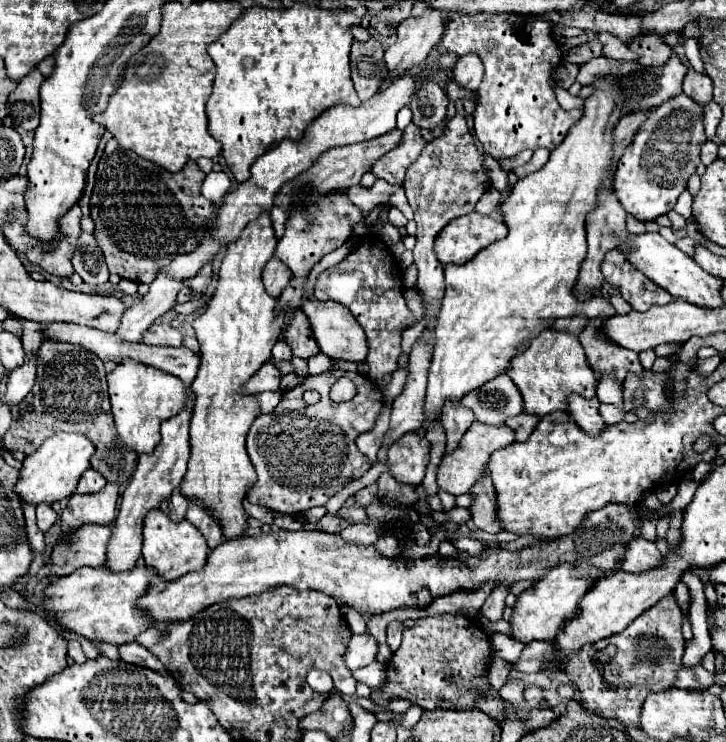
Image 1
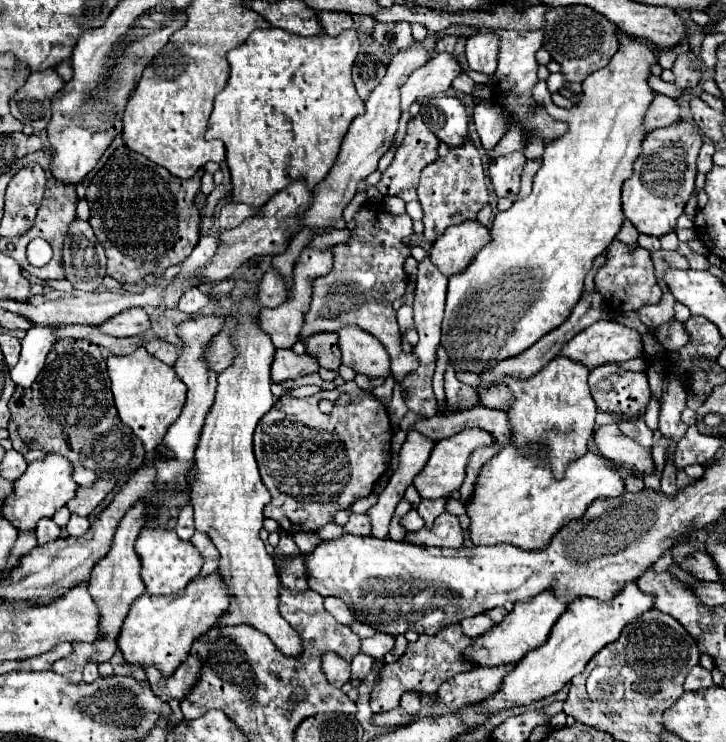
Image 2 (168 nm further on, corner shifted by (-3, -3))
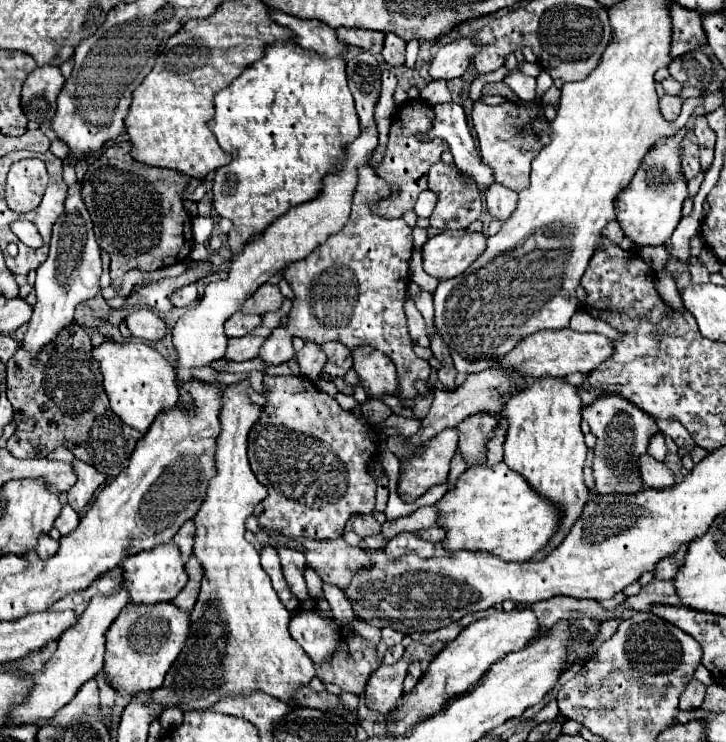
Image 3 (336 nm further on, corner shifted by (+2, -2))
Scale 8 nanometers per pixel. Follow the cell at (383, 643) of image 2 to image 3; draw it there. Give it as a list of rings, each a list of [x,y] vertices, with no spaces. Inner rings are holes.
[[[389,627],[381,629],[381,641],[383,641],[387,647],[393,647],[393,645],[401,643],[401,639],[403,639],[403,633],[399,633],[399,631],[395,631],[395,629],[389,629]]]

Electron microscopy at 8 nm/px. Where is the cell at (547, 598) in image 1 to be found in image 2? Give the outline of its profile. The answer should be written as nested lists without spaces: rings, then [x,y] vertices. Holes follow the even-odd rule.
[[[542,592],[542,594],[534,596],[530,602],[514,604],[514,610],[508,612],[500,624],[494,624],[488,632],[474,638],[472,648],[468,648],[468,660],[472,660],[472,664],[476,664],[476,666],[518,662],[528,650],[538,648],[548,640],[554,622],[564,614],[566,606],[568,604],[556,600],[556,596],[552,592]]]

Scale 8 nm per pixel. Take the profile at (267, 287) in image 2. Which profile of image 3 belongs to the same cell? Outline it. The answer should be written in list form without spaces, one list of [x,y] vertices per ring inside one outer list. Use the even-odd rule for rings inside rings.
[[[265,283],[261,285],[253,297],[247,299],[247,303],[243,303],[241,311],[243,313],[257,313],[257,315],[263,315],[267,311],[275,311],[279,309],[283,303],[283,295],[279,291],[277,285],[271,285],[271,283]]]

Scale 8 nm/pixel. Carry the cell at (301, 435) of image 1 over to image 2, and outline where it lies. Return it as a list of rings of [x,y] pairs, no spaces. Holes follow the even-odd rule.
[[[354,380],[310,398],[292,398],[288,392],[284,392],[270,408],[270,412],[258,422],[254,432],[254,454],[258,460],[260,476],[272,494],[272,502],[264,508],[266,516],[274,518],[288,534],[296,534],[298,530],[316,532],[322,526],[330,524],[338,510],[348,510],[358,498],[372,494],[376,482],[390,464],[390,430],[392,426],[386,408],[374,394],[362,394]],[[342,394],[350,394],[350,404],[334,406],[334,412],[330,416],[324,416],[318,408],[318,402],[322,398],[336,402]]]

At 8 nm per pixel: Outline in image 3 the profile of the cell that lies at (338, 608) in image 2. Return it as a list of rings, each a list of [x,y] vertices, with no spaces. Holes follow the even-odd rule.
[[[305,571],[305,583],[307,583],[307,589],[309,589],[309,595],[313,597],[313,601],[315,603],[319,603],[321,601],[321,595],[323,595],[323,591],[321,591],[321,579],[319,579],[319,575],[315,575],[313,571]]]

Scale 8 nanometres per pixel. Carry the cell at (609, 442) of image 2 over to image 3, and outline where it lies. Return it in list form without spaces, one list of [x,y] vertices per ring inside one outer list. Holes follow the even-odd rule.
[[[643,453],[639,457],[639,473],[641,473],[645,487],[663,489],[663,487],[675,485],[675,475],[661,461],[651,457],[649,453]]]

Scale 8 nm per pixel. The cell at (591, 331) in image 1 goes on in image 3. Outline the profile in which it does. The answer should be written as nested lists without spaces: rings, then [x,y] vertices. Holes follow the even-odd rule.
[[[607,393],[597,395],[591,405],[583,407],[583,421],[589,423],[591,433],[597,437],[595,459],[593,459],[593,475],[595,475],[595,493],[635,493],[645,485],[639,479],[639,471],[635,467],[635,459],[647,451],[647,441],[653,433],[657,433],[657,425],[651,415],[635,407],[629,399]]]

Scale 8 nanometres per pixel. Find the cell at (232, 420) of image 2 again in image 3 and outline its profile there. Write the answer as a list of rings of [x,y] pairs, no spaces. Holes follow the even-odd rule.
[[[249,377],[229,385],[221,393],[221,433],[215,449],[217,473],[209,479],[205,501],[193,523],[197,527],[193,553],[205,569],[199,599],[191,611],[191,631],[211,631],[209,657],[197,651],[197,663],[181,661],[181,677],[155,691],[151,697],[163,707],[205,709],[227,695],[249,695],[255,689],[289,701],[295,687],[309,685],[315,665],[301,645],[289,635],[291,613],[279,601],[269,575],[259,565],[259,551],[245,539],[245,521],[267,497],[247,459],[247,435],[263,407],[251,401]]]

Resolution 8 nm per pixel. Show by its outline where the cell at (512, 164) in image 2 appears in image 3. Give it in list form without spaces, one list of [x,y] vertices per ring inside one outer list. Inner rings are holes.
[[[491,183],[487,193],[485,193],[485,203],[487,203],[487,209],[493,217],[497,217],[499,221],[507,219],[507,215],[511,215],[511,211],[515,209],[515,199],[517,199],[517,193],[501,183]]]

